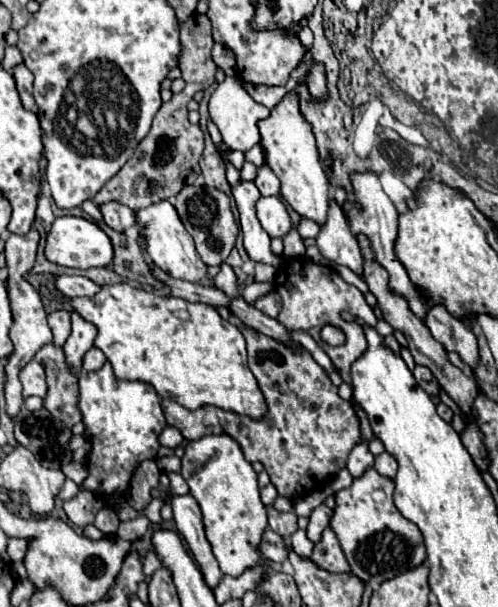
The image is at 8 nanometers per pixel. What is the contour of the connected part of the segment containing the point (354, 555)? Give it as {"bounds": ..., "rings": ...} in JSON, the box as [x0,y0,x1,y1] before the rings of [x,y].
{"bounds":[331,467,425,589],"rings":[[[367,467],[361,477],[353,479],[349,489],[335,493],[337,507],[331,517],[331,529],[335,531],[341,549],[345,549],[351,573],[369,583],[373,589],[425,561],[423,535],[419,527],[405,519],[395,507],[393,489],[393,479],[379,475],[373,467]]]}

